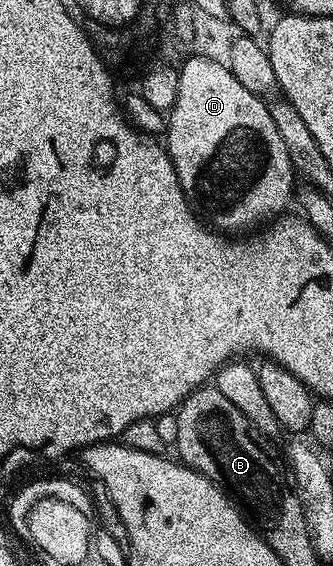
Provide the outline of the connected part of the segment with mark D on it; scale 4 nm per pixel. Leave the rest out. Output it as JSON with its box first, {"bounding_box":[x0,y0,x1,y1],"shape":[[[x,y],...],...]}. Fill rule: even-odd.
{"bounding_box":[164,54,296,233],"shape":[[[194,54],[183,60],[178,68],[178,93],[176,94],[176,102],[168,113],[168,127],[164,133],[164,147],[170,153],[174,169],[178,175],[178,181],[184,190],[186,199],[196,209],[197,215],[209,227],[217,230],[219,233],[249,233],[251,230],[257,229],[259,226],[265,225],[267,222],[275,219],[279,214],[285,213],[287,211],[286,203],[291,203],[292,193],[296,188],[296,183],[294,184],[296,171],[293,163],[289,160],[288,149],[284,146],[284,141],[280,138],[280,133],[276,130],[275,123],[272,122],[272,116],[269,114],[267,105],[267,101],[261,95],[252,93],[247,87],[242,86],[232,75],[229,67],[220,62],[212,62],[208,58]]]}

